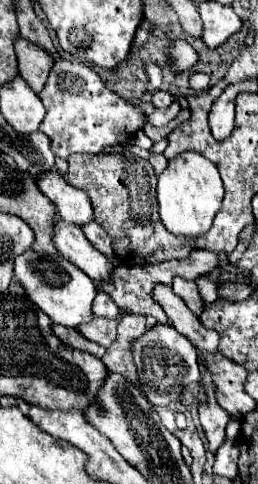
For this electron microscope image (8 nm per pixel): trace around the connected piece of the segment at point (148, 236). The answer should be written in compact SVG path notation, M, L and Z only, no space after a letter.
M115 153L115 155L71 155L67 159L69 171L65 179L69 185L85 191L93 203L95 221L107 231L113 239L113 251L121 263L163 263L169 259L185 259L193 247L189 239L175 237L167 233L157 213L157 177L147 159L141 159L133 153Z

